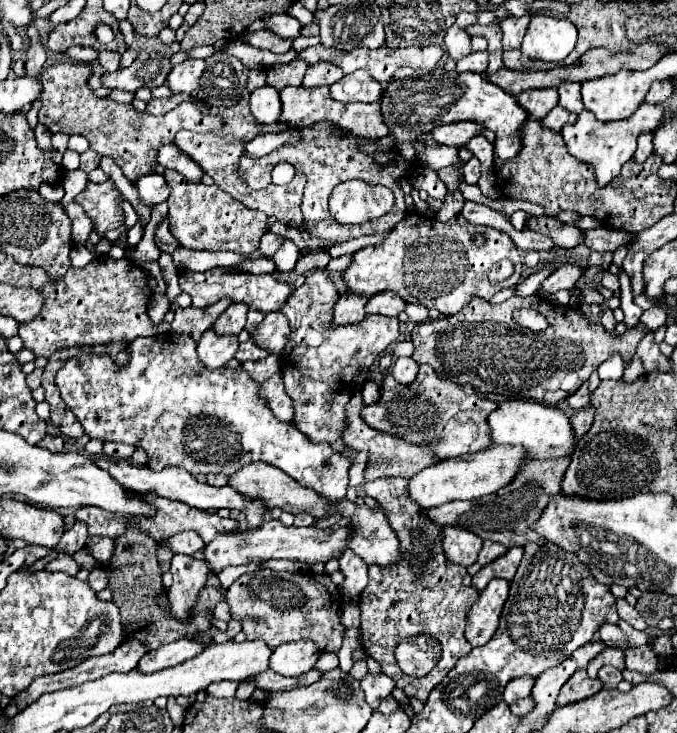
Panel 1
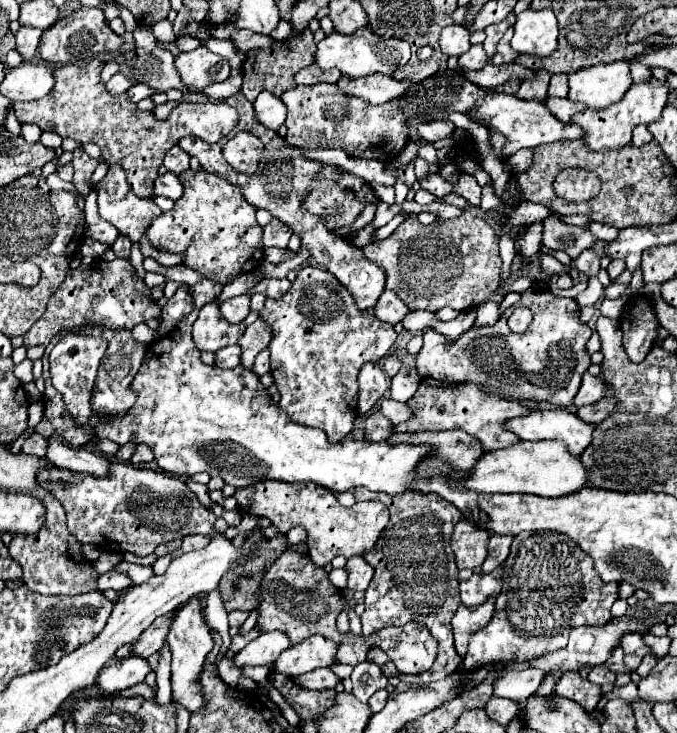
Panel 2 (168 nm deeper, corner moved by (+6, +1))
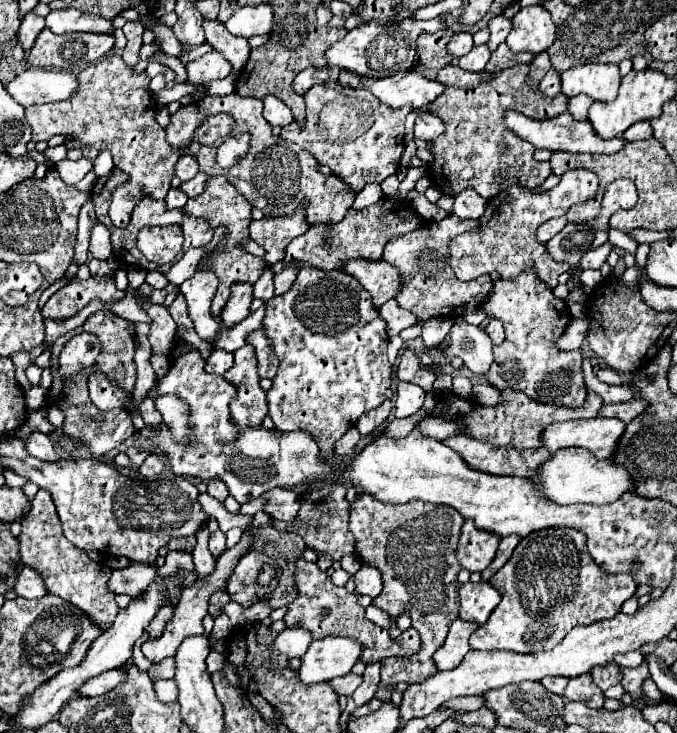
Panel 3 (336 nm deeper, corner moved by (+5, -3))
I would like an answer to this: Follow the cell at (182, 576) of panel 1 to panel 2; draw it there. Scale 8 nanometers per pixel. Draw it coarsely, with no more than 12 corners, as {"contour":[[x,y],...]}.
{"contour":[[195,597],[183,603],[167,643],[171,695],[205,709],[199,673],[213,649]]}

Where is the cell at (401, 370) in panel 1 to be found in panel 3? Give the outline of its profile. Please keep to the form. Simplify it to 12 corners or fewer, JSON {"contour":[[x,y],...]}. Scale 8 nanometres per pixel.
{"contour":[[400,381],[396,417],[414,415],[424,405],[420,385]]}

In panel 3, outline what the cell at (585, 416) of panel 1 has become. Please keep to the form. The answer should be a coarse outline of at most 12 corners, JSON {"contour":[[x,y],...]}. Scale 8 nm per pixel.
{"contour":[[636,397],[624,403],[604,405],[598,417],[616,417],[630,423],[646,409]]}

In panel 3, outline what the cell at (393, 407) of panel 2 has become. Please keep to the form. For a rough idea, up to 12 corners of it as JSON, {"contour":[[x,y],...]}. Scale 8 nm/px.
{"contour":[[424,417],[418,427],[438,441],[460,433],[456,423]]}

